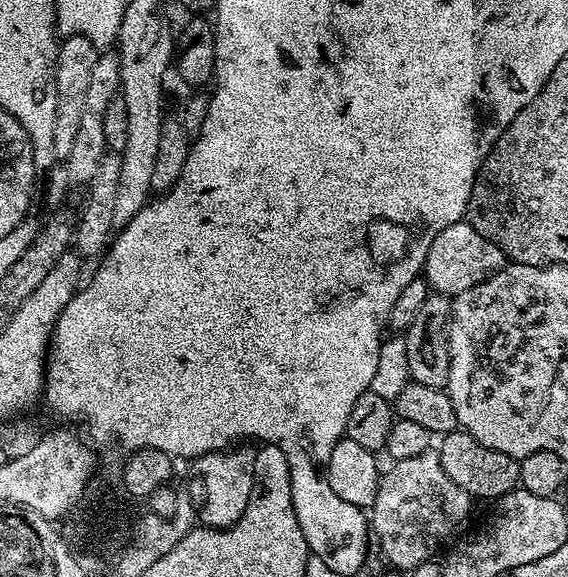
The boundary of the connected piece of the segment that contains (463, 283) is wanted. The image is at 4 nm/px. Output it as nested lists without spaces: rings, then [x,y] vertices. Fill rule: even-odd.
[[[460,222],[445,226],[445,230],[441,230],[437,238],[433,238],[429,254],[423,263],[422,275],[436,293],[453,298],[479,284],[492,272],[498,272],[504,263],[505,257],[500,248],[493,246],[489,238],[481,238],[481,234],[477,234],[471,224]]]

